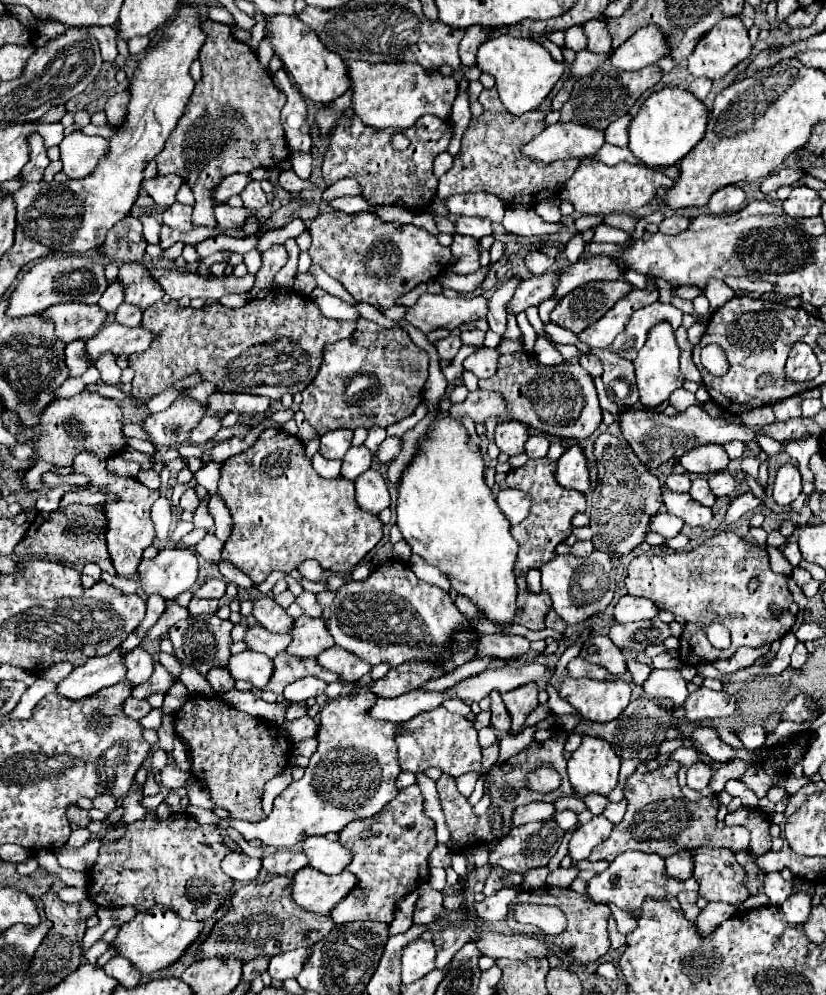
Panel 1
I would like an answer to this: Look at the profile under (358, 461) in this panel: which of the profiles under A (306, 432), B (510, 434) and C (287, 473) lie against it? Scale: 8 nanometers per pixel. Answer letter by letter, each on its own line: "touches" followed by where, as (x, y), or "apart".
A: apart
B: apart
C: touches (346, 478)

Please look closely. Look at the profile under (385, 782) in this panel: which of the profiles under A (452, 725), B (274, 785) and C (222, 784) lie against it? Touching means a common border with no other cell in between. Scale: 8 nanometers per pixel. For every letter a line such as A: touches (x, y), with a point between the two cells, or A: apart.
A: touches (396, 747)
B: touches (276, 796)
C: touches (248, 820)

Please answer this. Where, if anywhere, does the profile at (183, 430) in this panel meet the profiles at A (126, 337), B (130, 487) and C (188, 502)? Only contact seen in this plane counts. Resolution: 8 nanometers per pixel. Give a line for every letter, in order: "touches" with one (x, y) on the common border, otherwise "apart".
A: apart
B: apart
C: apart

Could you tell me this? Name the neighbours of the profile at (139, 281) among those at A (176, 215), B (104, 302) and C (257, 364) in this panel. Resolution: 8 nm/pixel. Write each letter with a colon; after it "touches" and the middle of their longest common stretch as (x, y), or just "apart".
A: apart
B: touches (121, 289)
C: touches (151, 305)

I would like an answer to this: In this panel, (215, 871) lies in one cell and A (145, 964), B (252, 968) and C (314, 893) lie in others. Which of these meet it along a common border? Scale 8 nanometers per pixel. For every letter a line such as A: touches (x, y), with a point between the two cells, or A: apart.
A: touches (172, 911)
B: apart
C: apart

